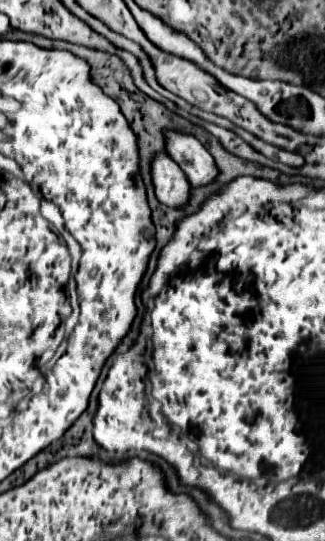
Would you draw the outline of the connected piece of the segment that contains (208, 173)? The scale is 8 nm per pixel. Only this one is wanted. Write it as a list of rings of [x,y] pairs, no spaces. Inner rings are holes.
[[[166,129],[166,153],[180,165],[192,187],[206,185],[216,177],[216,165],[206,147],[192,135]]]

